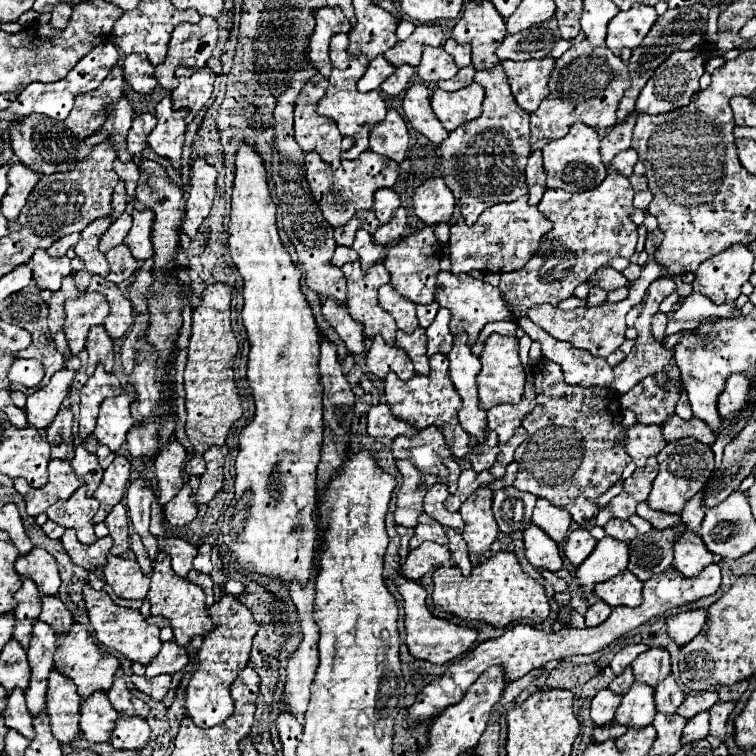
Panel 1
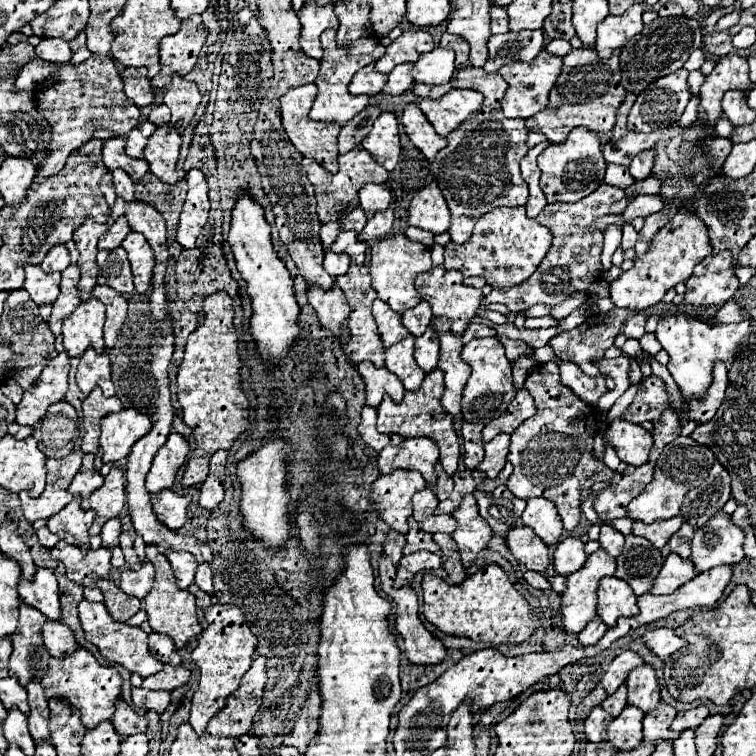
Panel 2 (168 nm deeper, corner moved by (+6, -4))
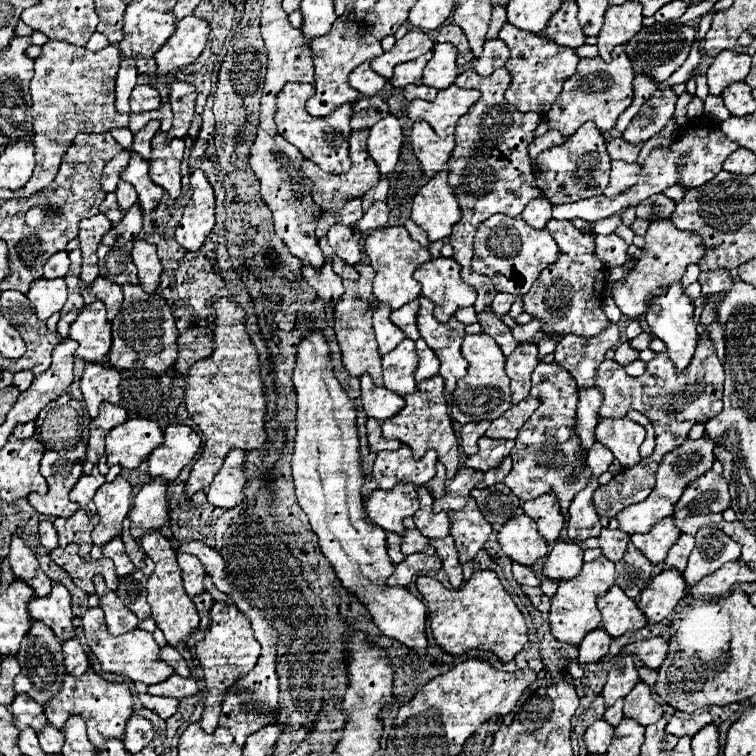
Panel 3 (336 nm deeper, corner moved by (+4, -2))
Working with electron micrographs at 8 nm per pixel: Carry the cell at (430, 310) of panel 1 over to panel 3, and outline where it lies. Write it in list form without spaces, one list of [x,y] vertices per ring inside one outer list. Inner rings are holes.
[[[415,299],[415,301],[411,301],[411,303],[407,303],[401,309],[391,313],[391,321],[413,341],[419,339],[419,333],[417,333],[417,311],[419,311],[419,301]]]

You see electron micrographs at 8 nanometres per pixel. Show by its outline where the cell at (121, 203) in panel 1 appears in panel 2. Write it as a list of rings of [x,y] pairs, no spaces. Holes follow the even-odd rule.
[[[107,173],[107,175],[101,179],[101,193],[105,195],[107,205],[113,207],[115,199],[117,199],[117,193],[115,193],[115,187],[113,187],[113,177],[111,177],[111,173]]]

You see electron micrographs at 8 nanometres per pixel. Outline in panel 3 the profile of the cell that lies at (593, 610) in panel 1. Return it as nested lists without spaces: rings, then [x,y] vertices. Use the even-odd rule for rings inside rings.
[[[595,629],[595,631],[587,633],[583,643],[579,645],[579,661],[583,665],[601,661],[607,655],[609,645],[611,645],[611,637],[603,629]]]

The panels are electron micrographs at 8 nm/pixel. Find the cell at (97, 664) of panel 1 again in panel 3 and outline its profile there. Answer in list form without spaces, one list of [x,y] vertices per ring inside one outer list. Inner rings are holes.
[[[89,669],[81,677],[65,675],[59,695],[55,695],[51,701],[47,701],[45,715],[47,715],[49,723],[55,725],[55,729],[59,729],[59,731],[63,729],[65,721],[71,715],[83,717],[87,723],[89,741],[99,751],[99,749],[103,749],[103,743],[107,739],[123,739],[125,725],[127,725],[129,717],[133,715],[133,697],[131,697],[127,683],[109,683],[103,677],[99,677],[93,669]]]

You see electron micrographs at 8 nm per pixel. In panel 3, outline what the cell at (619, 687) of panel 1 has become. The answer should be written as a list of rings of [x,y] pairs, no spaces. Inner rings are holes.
[[[619,699],[613,707],[609,707],[609,709],[605,711],[605,717],[603,717],[603,719],[605,719],[609,725],[617,727],[617,725],[621,723],[621,719],[623,719],[623,711],[621,711],[621,709],[623,709],[623,699]]]

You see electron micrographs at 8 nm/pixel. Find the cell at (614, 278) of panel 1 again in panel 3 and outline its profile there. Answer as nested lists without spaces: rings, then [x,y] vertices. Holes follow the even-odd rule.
[[[531,319],[527,325],[521,325],[521,327],[515,327],[513,329],[513,337],[517,339],[517,343],[523,343],[523,341],[533,341],[537,337],[537,333],[541,331],[541,321],[537,319]]]

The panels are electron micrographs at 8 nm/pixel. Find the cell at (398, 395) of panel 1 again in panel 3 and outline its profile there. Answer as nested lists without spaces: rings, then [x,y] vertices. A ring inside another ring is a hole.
[[[431,377],[417,385],[417,391],[403,397],[405,407],[395,417],[383,421],[383,437],[385,439],[399,439],[401,443],[409,445],[415,459],[421,459],[425,451],[435,449],[439,461],[447,467],[447,479],[453,479],[459,467],[459,443],[453,433],[453,425],[447,413],[447,401],[443,395],[443,377]]]

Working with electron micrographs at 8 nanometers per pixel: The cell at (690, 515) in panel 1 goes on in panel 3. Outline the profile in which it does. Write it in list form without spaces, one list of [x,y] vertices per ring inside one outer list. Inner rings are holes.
[[[681,535],[679,541],[675,543],[675,547],[671,547],[667,559],[665,559],[665,569],[677,569],[679,573],[683,573],[685,565],[687,565],[687,557],[693,551],[695,545],[695,537],[693,535]]]

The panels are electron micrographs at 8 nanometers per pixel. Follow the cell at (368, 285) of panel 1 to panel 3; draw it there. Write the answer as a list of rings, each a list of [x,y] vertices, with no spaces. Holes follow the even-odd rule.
[[[357,263],[355,269],[359,271],[359,279],[357,281],[343,281],[345,293],[341,295],[341,301],[337,301],[337,305],[335,305],[335,333],[337,333],[339,347],[341,347],[341,357],[343,357],[345,369],[353,377],[361,377],[363,373],[367,373],[367,375],[371,375],[375,385],[383,387],[381,355],[377,351],[377,341],[375,341],[375,333],[373,333],[373,325],[371,325],[371,315],[379,305],[379,301],[373,295],[375,273],[373,273],[371,265]]]

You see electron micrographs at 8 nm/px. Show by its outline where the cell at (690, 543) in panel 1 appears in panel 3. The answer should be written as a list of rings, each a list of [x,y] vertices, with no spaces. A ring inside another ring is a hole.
[[[677,569],[661,571],[641,593],[637,607],[643,611],[647,623],[655,625],[673,613],[675,605],[685,597],[685,589],[687,585]]]

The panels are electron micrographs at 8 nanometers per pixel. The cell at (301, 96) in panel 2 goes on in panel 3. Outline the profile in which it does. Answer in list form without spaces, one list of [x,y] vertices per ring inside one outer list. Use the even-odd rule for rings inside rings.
[[[287,83],[279,97],[277,97],[277,115],[275,115],[275,125],[277,131],[291,143],[295,145],[305,159],[311,159],[317,163],[323,171],[327,173],[347,173],[351,169],[351,159],[349,159],[349,119],[353,105],[341,105],[335,113],[327,117],[311,117],[305,109],[307,99],[315,93],[315,85],[311,83]]]

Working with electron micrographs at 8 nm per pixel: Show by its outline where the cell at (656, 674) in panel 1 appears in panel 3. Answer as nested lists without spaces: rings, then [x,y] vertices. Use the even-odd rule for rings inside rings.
[[[637,683],[635,689],[625,697],[623,713],[625,713],[625,717],[635,719],[643,727],[647,727],[663,717],[663,709],[651,697],[651,689],[647,683]]]

